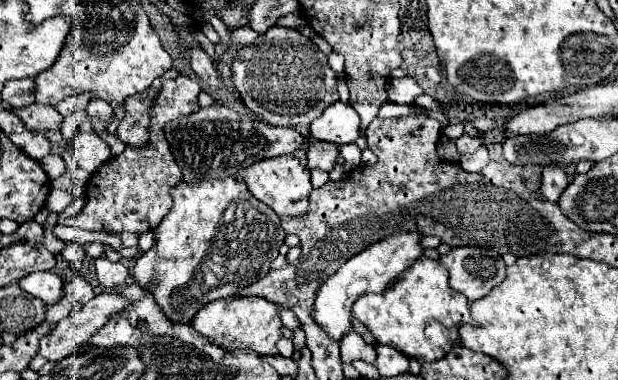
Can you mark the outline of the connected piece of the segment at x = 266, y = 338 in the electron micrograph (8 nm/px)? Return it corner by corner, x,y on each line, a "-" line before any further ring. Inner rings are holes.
240,297
240,299
218,299
208,303
194,315
192,327
206,335
212,343
218,343
224,351
238,351
238,349
252,349
258,355
274,355
278,353
276,341
282,337
282,323
278,317
278,307
268,303
260,297

